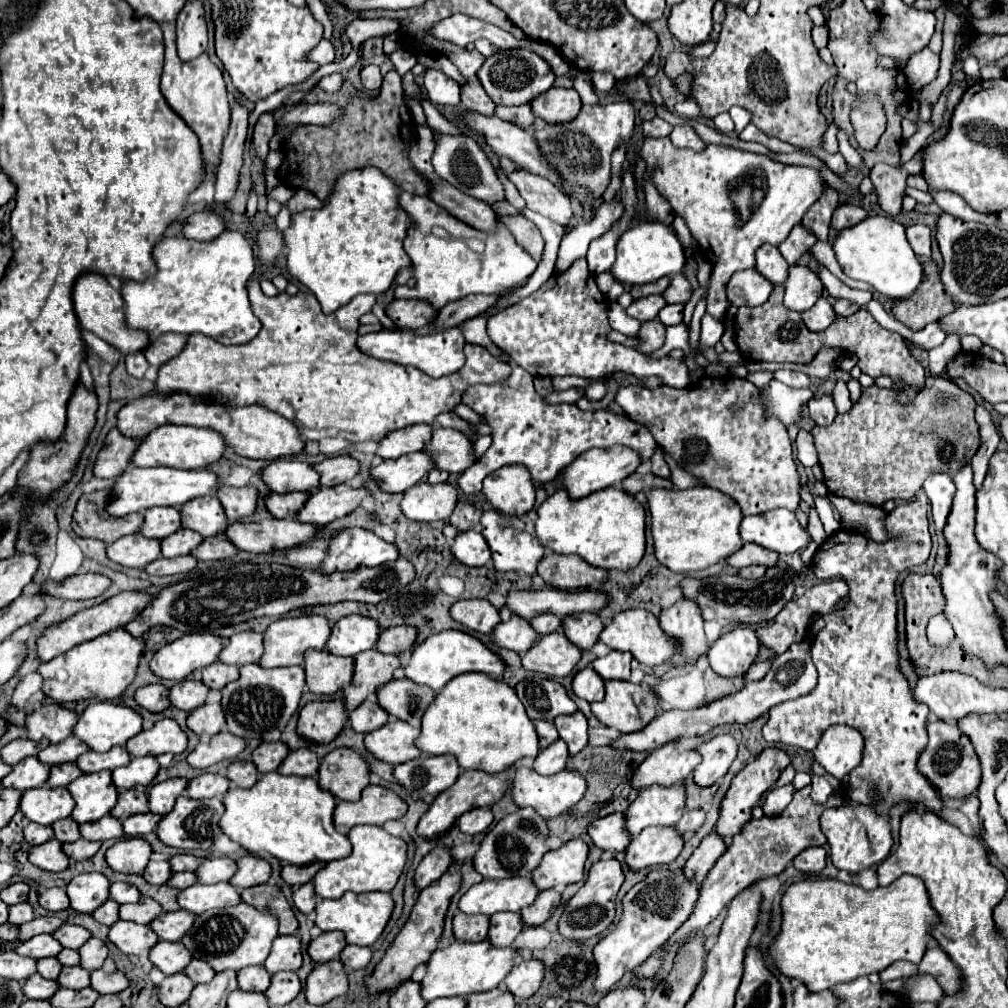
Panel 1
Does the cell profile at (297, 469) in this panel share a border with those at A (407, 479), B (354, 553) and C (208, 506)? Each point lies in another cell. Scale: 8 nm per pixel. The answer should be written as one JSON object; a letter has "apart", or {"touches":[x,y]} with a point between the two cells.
{"A":"apart","B":"apart","C":"apart"}

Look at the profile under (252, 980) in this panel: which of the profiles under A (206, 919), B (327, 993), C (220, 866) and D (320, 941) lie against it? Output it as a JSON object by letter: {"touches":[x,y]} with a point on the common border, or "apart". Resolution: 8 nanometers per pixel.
{"A":{"touches":[250,965]},"B":"apart","C":"apart","D":"apart"}

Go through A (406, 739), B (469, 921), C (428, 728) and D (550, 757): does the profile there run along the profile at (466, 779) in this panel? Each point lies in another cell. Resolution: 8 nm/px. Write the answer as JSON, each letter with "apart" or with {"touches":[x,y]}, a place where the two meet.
{"A":"apart","B":"apart","C":{"touches":[485,771]},"D":"apart"}

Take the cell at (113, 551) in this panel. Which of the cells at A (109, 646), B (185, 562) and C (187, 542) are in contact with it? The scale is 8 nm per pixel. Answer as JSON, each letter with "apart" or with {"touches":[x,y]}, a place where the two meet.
{"A":"apart","B":{"touches":[152,561]},"C":{"touches":[160,548]}}

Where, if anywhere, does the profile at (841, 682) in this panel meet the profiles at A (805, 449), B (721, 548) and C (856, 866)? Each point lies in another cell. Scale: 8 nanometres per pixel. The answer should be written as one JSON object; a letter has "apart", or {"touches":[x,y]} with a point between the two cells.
{"A":"apart","B":"apart","C":{"touches":[870,806]}}

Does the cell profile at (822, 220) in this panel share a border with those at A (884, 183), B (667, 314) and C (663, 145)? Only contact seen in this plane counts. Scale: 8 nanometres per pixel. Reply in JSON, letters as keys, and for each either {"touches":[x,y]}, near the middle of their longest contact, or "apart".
{"A":"apart","B":"apart","C":{"touches":[813,204]}}

